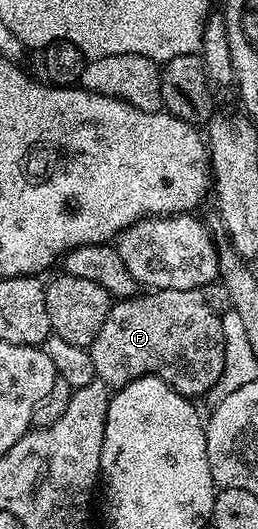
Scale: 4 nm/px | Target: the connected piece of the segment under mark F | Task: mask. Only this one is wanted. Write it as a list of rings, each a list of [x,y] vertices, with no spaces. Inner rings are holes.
[[[160,288],[111,303],[108,318],[89,347],[97,379],[117,390],[141,376],[159,376],[182,396],[205,397],[225,368],[222,317],[214,313],[206,294],[197,288]]]

